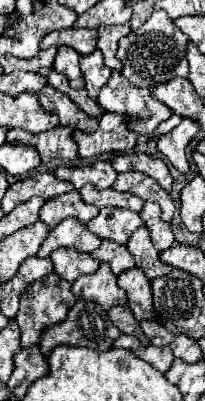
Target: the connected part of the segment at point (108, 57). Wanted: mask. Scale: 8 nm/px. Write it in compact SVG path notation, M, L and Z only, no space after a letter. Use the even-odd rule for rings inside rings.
M125 23L125 25L101 25L97 31L99 31L97 47L101 49L101 53L105 57L105 65L111 69L121 69L121 61L115 57L115 51L117 51L119 39L129 35L131 25L129 23Z

